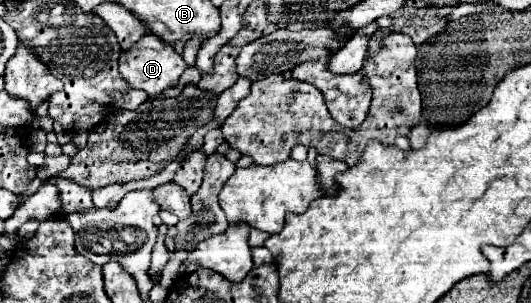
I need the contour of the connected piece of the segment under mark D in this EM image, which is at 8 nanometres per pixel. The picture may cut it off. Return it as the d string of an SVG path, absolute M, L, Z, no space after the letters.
M146 34L138 42L138 52L122 52L118 64L120 64L120 74L124 76L124 80L128 80L132 88L144 90L148 96L158 96L168 88L176 88L182 72L186 70L186 62L174 50L174 46L162 44L156 36L150 36L150 34Z

